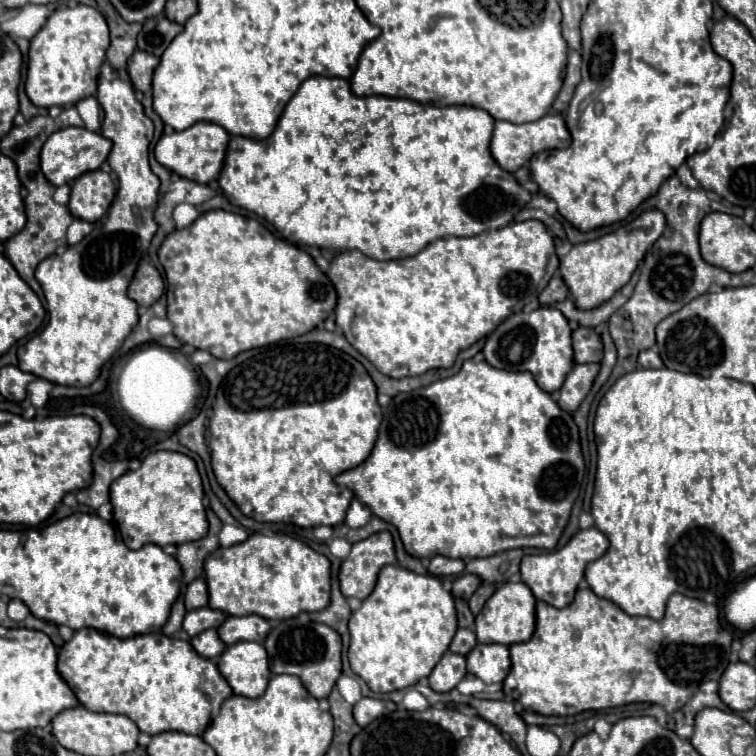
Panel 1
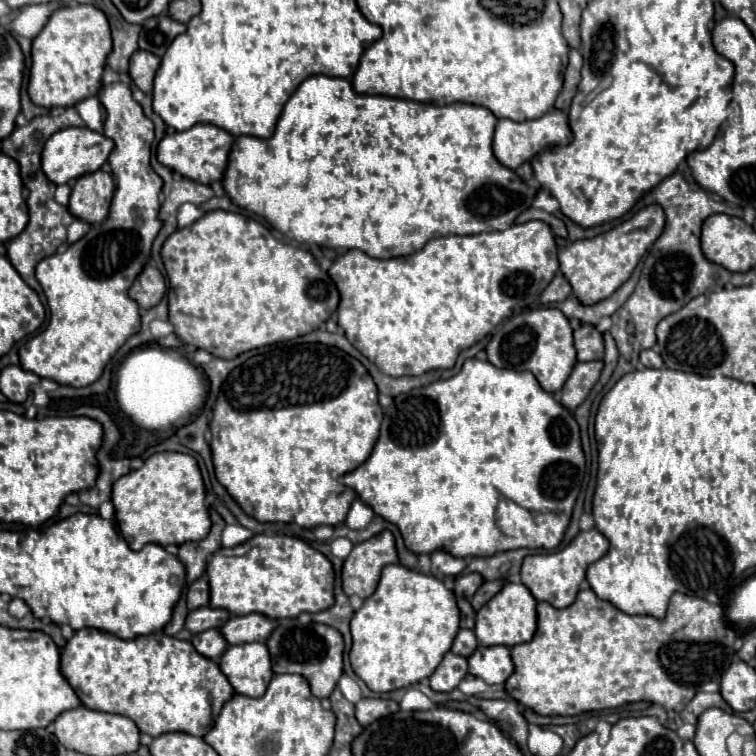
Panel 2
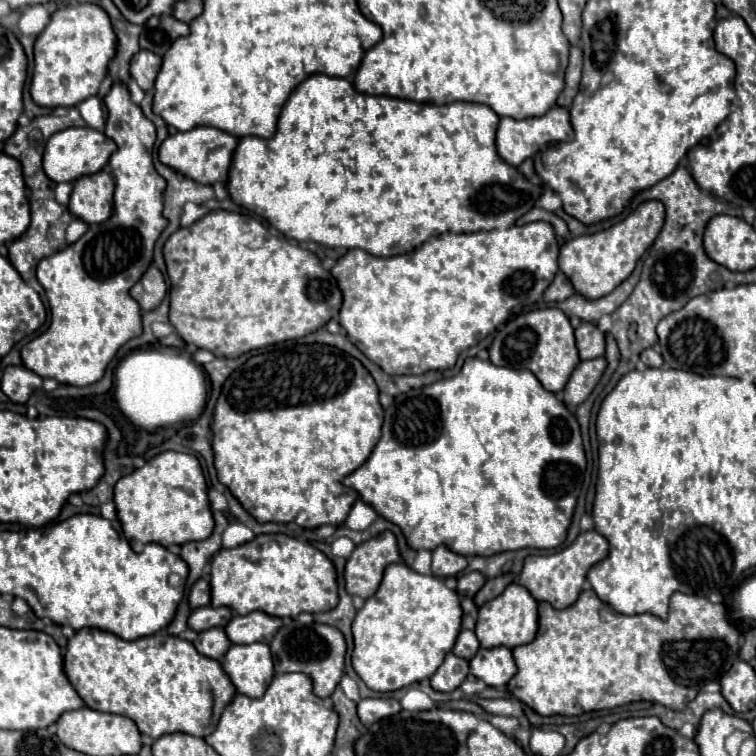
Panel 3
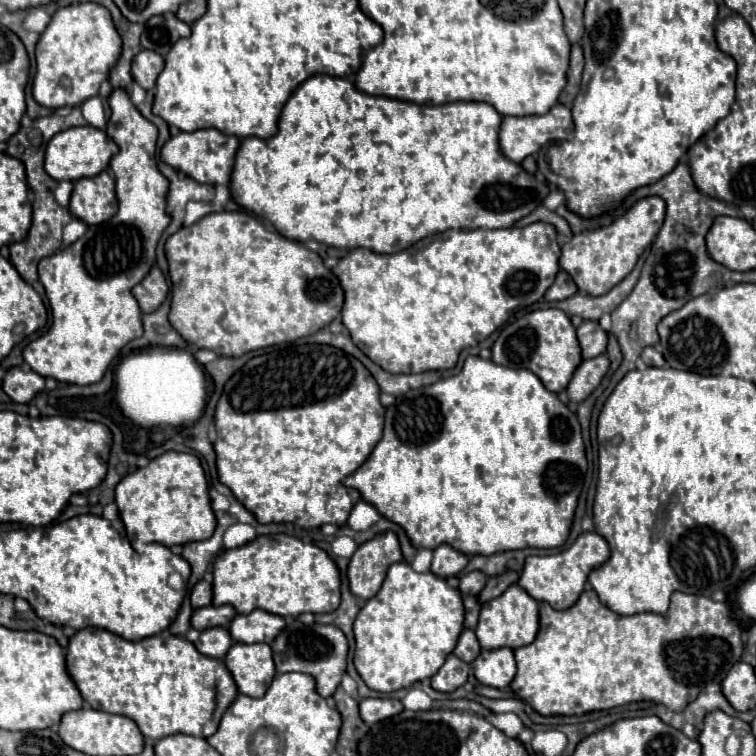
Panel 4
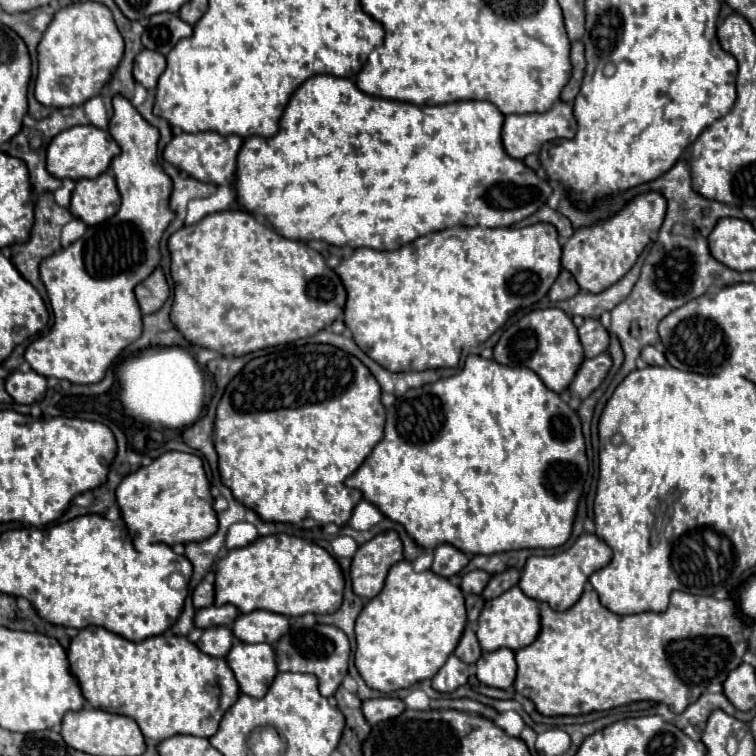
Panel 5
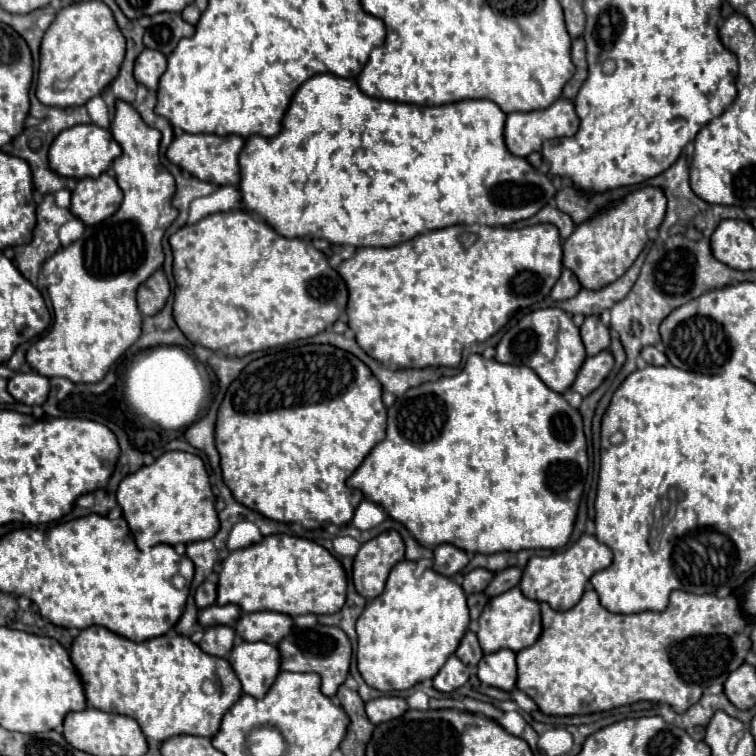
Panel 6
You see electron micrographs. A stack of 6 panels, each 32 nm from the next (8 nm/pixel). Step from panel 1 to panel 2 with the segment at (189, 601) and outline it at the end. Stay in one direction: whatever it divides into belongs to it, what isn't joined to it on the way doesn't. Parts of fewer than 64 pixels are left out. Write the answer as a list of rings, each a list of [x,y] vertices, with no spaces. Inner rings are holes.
[[[206,576],[198,578],[198,580],[188,588],[186,604],[188,604],[188,610],[196,610],[196,608],[200,608],[200,606],[208,606],[208,604],[210,604],[210,588],[208,588],[208,578],[206,578]]]

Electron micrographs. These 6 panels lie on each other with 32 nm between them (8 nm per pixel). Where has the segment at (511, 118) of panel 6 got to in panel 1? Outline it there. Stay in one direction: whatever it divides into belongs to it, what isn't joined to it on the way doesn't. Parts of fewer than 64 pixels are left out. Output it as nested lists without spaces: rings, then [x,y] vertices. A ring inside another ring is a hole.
[[[550,112],[546,116],[542,116],[540,120],[534,122],[524,122],[524,124],[512,124],[506,120],[498,120],[494,126],[494,136],[492,136],[492,156],[494,160],[514,172],[520,166],[524,166],[534,154],[542,152],[542,150],[550,150],[550,148],[568,148],[570,146],[570,136],[568,136],[568,128],[564,124],[564,116],[558,112]]]

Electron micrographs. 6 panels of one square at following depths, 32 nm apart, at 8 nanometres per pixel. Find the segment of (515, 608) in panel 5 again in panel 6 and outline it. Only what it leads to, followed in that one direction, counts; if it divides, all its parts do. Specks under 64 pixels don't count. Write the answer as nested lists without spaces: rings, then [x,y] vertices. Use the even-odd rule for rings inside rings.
[[[512,588],[504,594],[492,598],[478,618],[478,640],[480,640],[484,654],[492,654],[502,648],[520,652],[528,646],[532,646],[540,638],[540,632],[542,632],[540,606],[538,606],[538,602],[526,598],[520,592],[520,588]]]

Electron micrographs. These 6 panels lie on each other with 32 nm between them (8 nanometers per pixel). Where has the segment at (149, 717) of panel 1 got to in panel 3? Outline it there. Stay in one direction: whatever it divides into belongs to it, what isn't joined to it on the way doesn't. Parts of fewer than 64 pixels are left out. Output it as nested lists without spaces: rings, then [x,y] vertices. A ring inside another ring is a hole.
[[[82,628],[68,640],[64,654],[64,672],[86,706],[100,712],[112,712],[132,718],[138,730],[150,736],[152,740],[174,732],[184,732],[202,738],[212,734],[224,708],[236,696],[234,684],[218,660],[202,656],[200,652],[196,652],[192,642],[182,640],[178,636],[170,636],[164,630],[128,642],[106,630]]]

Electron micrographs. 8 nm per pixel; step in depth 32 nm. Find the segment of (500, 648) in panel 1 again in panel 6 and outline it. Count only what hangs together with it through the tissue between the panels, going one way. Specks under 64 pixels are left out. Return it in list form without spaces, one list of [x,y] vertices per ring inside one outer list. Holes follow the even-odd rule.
[[[498,650],[494,654],[486,654],[478,664],[478,678],[500,690],[514,690],[518,672],[516,672],[516,654],[512,650]]]

